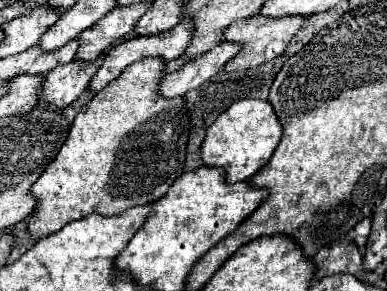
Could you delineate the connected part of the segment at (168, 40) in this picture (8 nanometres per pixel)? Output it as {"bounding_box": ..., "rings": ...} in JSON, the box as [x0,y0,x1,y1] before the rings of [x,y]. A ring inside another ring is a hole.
{"bounding_box":[88,21,192,93],"rings":[[[182,21],[182,23],[178,23],[176,27],[168,29],[166,33],[148,35],[148,37],[132,37],[132,39],[120,41],[118,45],[114,45],[114,47],[104,55],[104,61],[102,61],[100,69],[94,73],[94,77],[92,77],[92,81],[90,81],[90,85],[88,85],[88,91],[92,91],[92,93],[102,91],[110,81],[114,81],[114,79],[122,73],[122,69],[126,69],[128,65],[132,65],[132,63],[136,63],[136,61],[140,61],[140,59],[156,57],[156,59],[162,59],[162,61],[170,61],[170,59],[180,57],[180,55],[184,53],[184,49],[186,49],[190,37],[192,37],[192,23]]]}

